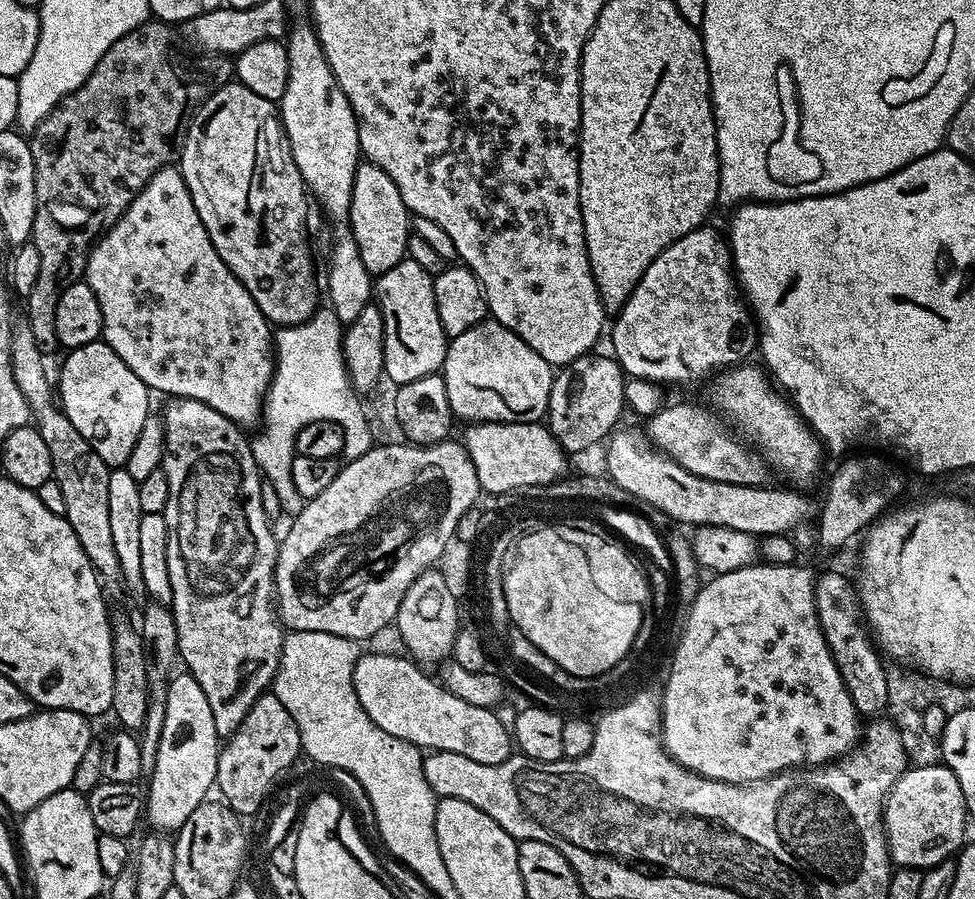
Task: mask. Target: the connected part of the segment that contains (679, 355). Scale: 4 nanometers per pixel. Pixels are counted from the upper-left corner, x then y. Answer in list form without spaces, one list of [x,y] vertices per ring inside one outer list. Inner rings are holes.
[[[698,227],[690,234],[678,238],[678,242],[666,246],[666,250],[662,250],[662,254],[658,254],[658,258],[654,258],[654,262],[650,262],[646,274],[642,274],[642,278],[638,282],[638,286],[634,290],[631,298],[621,306],[619,312],[615,313],[614,320],[616,320],[616,325],[613,328],[611,325],[610,328],[610,336],[612,332],[612,351],[610,352],[617,363],[620,364],[620,368],[624,372],[625,377],[634,380],[648,380],[652,384],[661,386],[667,386],[667,384],[696,384],[703,376],[709,375],[708,377],[711,377],[713,374],[719,373],[725,368],[745,363],[751,357],[748,355],[751,352],[753,355],[757,351],[758,329],[749,307],[742,299],[741,291],[738,289],[738,284],[734,277],[729,241],[725,237],[723,240],[714,229],[708,227]]]

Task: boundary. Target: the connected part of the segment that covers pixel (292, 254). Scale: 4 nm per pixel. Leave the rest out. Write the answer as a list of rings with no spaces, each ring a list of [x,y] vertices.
[[[229,82],[227,84],[223,84],[221,88],[217,88],[215,90],[209,91],[207,100],[204,101],[203,104],[199,105],[195,109],[194,115],[191,117],[190,123],[184,133],[184,146],[180,149],[180,158],[178,161],[178,167],[180,173],[182,174],[182,178],[186,182],[186,186],[190,190],[190,198],[194,198],[194,210],[198,210],[198,218],[202,218],[202,222],[206,226],[206,234],[210,234],[210,242],[214,242],[214,250],[218,250],[218,254],[222,258],[222,262],[226,262],[229,270],[235,277],[238,278],[240,282],[244,286],[246,286],[246,290],[250,292],[250,296],[254,298],[254,302],[257,303],[258,308],[262,310],[263,316],[269,320],[269,323],[273,325],[284,327],[286,325],[298,325],[302,322],[309,319],[309,317],[313,316],[317,311],[319,302],[318,302],[318,290],[316,288],[316,278],[314,276],[314,268],[312,266],[312,260],[308,257],[308,248],[304,245],[304,223],[308,220],[308,200],[310,204],[310,196],[306,191],[306,185],[304,183],[304,179],[302,178],[302,174],[298,170],[298,166],[294,162],[294,158],[292,157],[292,151],[290,150],[290,142],[288,141],[288,135],[284,133],[284,124],[280,120],[280,109],[277,107],[273,101],[267,100],[266,98],[262,98],[262,94],[254,94],[254,90],[250,90],[245,86],[245,84],[239,82]]]

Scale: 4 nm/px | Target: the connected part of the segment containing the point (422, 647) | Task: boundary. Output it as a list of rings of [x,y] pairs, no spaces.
[[[438,570],[423,572],[410,586],[410,590],[406,590],[406,598],[402,598],[402,606],[398,606],[394,629],[400,635],[401,642],[408,647],[406,652],[411,659],[424,666],[436,666],[451,657],[454,638],[462,627],[456,606],[458,600],[454,594],[450,594]]]

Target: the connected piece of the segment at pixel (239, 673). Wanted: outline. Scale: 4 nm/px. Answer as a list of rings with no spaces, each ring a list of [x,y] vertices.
[[[172,398],[167,401],[162,419],[164,421],[164,463],[162,465],[166,474],[166,482],[170,482],[170,498],[166,502],[163,514],[168,527],[168,549],[166,550],[166,566],[170,566],[170,590],[172,591],[172,602],[170,605],[177,626],[177,650],[183,667],[194,677],[198,686],[206,693],[206,699],[210,702],[210,710],[214,714],[214,726],[221,738],[227,738],[238,730],[242,718],[258,702],[258,698],[265,695],[271,689],[272,680],[278,670],[278,662],[282,654],[282,646],[286,629],[280,623],[276,615],[274,604],[274,589],[276,587],[276,550],[278,547],[277,537],[272,537],[272,528],[268,525],[268,516],[264,513],[264,492],[260,489],[262,485],[262,473],[256,467],[256,459],[252,453],[249,437],[243,436],[241,425],[236,424],[230,418],[218,414],[218,410],[210,410],[197,400],[185,400],[183,398]]]

